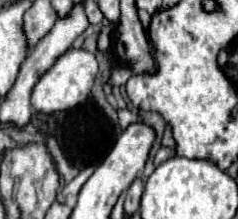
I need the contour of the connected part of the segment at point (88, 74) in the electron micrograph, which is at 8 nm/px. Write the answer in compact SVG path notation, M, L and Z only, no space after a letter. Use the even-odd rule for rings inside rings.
M68 49L62 53L56 63L38 79L38 83L32 89L32 107L38 113L54 113L54 111L66 111L70 107L76 107L84 103L90 95L90 89L94 85L94 77L98 73L96 57L86 49Z

